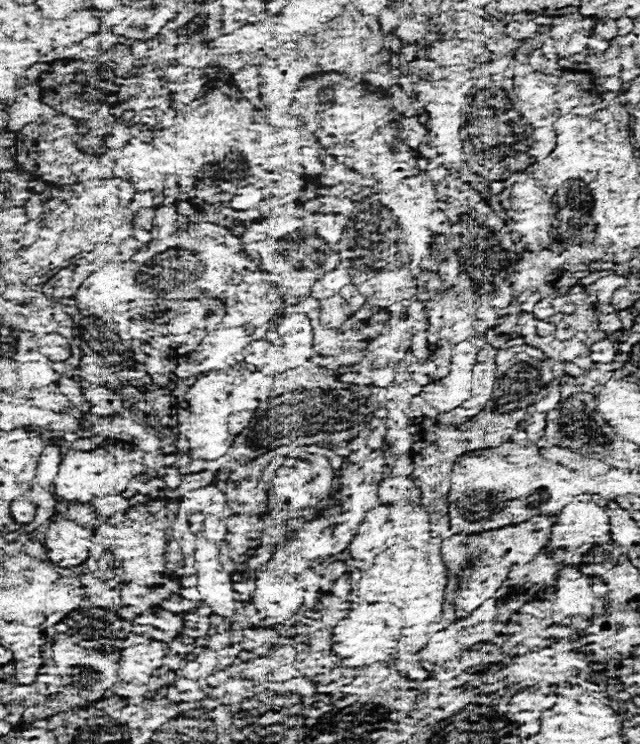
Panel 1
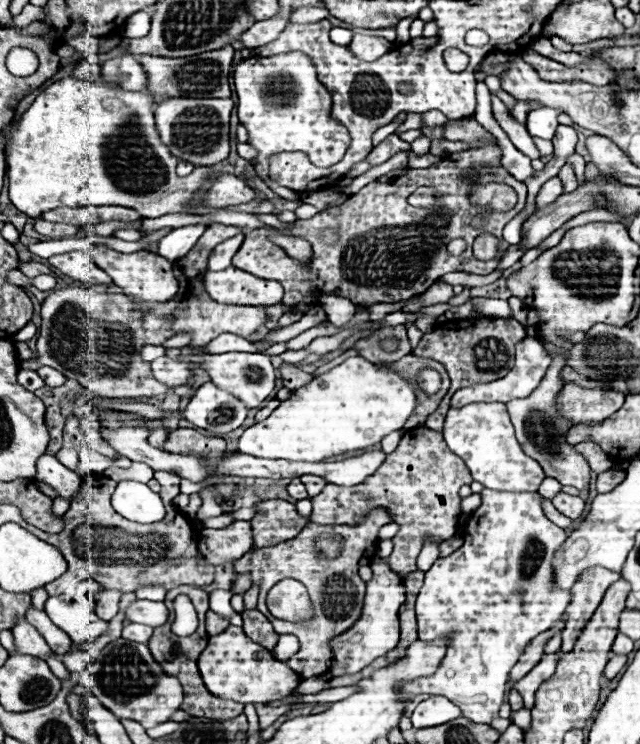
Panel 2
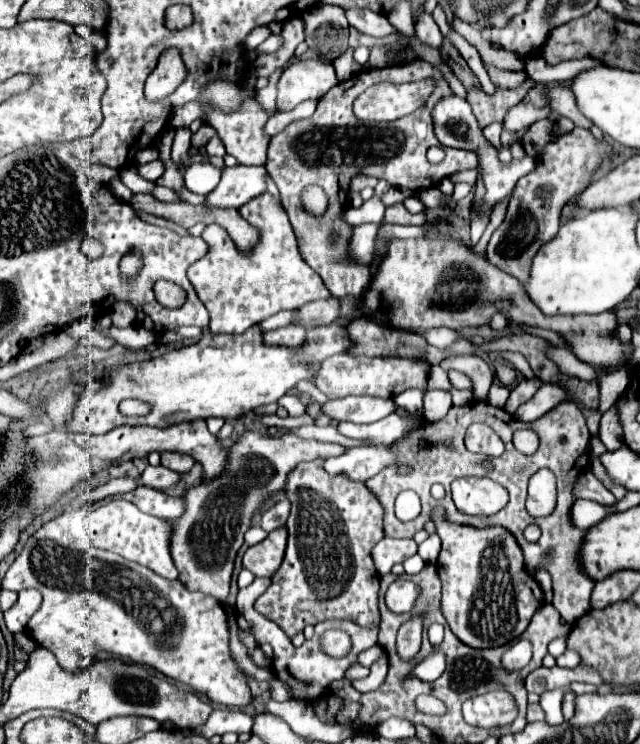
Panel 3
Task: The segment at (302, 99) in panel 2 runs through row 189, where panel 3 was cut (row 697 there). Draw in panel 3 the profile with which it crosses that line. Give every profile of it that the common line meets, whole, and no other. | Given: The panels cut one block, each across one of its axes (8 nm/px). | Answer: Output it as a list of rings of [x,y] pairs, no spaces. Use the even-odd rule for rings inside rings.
[[[272,678],[268,684],[270,684],[270,696],[272,696],[272,700],[284,702],[290,699],[290,688],[278,680],[278,678]]]

